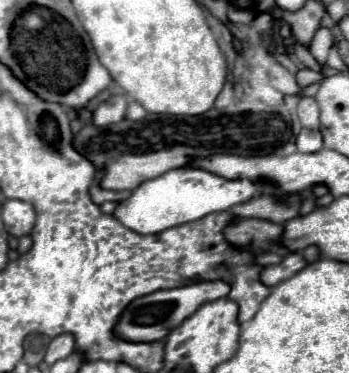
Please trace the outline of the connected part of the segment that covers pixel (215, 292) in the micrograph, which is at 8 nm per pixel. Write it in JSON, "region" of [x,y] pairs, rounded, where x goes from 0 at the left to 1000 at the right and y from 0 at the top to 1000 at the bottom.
{"region":[[[636,751],[619,756],[562,756],[533,772],[493,772],[493,777],[453,777],[424,794],[390,799],[344,847],[332,869],[332,901],[372,912],[372,917],[441,917],[470,912],[504,874],[516,874],[539,847],[550,847],[585,810],[607,810],[625,799],[653,794],[659,767]]]}

